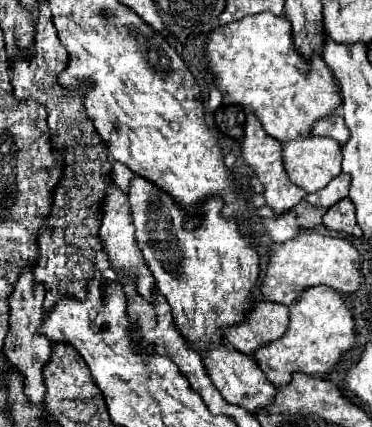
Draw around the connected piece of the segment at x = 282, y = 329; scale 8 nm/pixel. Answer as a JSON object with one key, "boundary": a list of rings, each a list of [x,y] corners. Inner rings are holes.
{"boundary":[[[262,301],[256,303],[254,311],[246,315],[242,327],[232,327],[226,331],[226,343],[244,355],[254,355],[262,345],[280,339],[288,329],[288,307],[280,303]]]}

